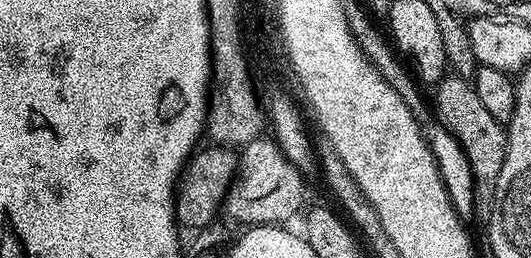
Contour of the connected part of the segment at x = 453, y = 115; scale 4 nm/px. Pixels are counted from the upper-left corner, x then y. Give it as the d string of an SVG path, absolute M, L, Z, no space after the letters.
M445 76L435 83L436 106L434 102L434 113L442 125L462 144L466 152L466 160L470 160L470 172L474 176L474 196L476 197L476 218L487 219L492 212L492 191L496 188L498 172L502 172L502 160L504 159L504 143L506 141L505 127L498 120L490 116L489 110L484 107L482 100L478 100L478 92L472 87L467 78Z

